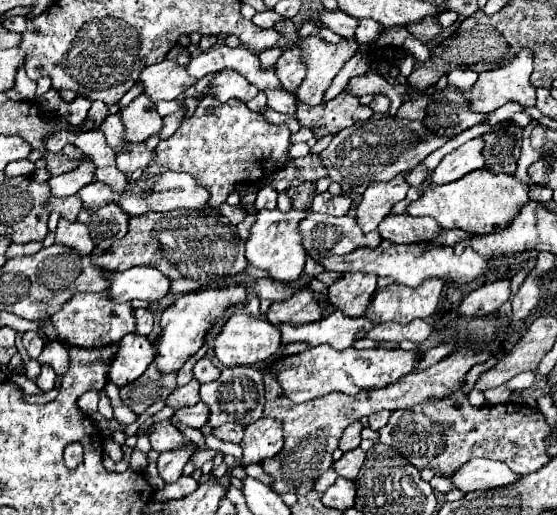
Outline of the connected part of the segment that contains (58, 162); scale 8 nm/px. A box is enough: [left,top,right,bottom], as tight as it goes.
[44,152,78,176]

